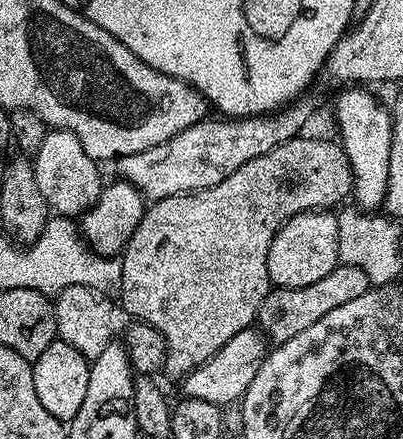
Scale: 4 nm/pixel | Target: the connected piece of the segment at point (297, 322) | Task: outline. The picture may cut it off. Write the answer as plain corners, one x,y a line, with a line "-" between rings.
340,264
333,268
333,272
329,272
329,276
321,276
317,284
292,290
272,288
259,309
258,329
275,344
293,340
297,332
305,332
305,328
317,324
317,320
333,312
333,308
341,308
341,304
349,304
349,300
357,300
357,296
365,296
365,292
372,289
372,286
369,276
361,268

